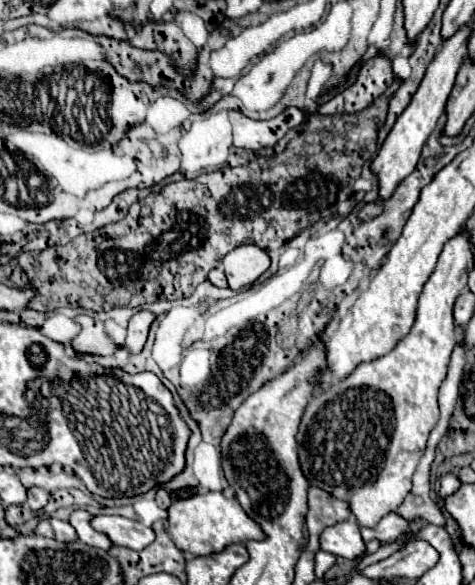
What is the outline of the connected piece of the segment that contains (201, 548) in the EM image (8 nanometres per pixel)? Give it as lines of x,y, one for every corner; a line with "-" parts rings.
215,491
173,501
167,513
169,513
167,533
171,535
171,541
181,551
189,551
193,555
209,555
209,553
221,551
225,545
231,545
231,543
245,543
249,539
265,537
261,533
261,527
247,517
247,513
241,509
235,497
227,499
223,493
215,493

